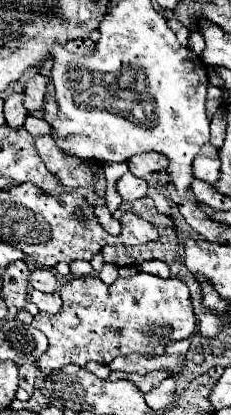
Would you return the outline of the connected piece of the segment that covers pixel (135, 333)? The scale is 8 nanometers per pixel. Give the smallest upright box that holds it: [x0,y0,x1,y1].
[33,273,195,371]

